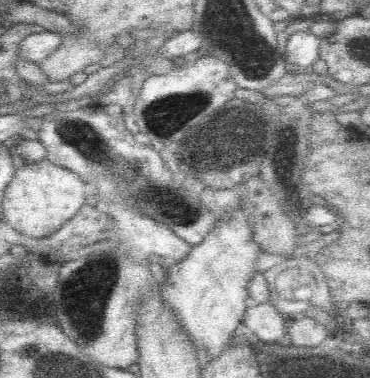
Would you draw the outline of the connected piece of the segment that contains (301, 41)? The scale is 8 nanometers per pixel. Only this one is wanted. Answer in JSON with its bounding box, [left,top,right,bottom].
[283,31,321,71]

